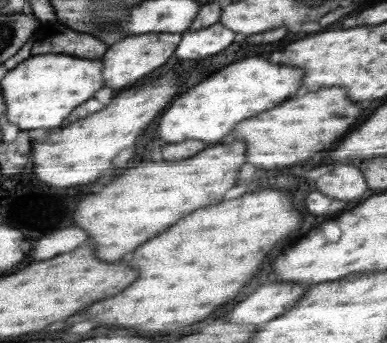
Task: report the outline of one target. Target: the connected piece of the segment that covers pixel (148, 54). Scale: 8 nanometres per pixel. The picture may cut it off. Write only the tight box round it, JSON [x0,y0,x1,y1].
[104,33,181,90]

